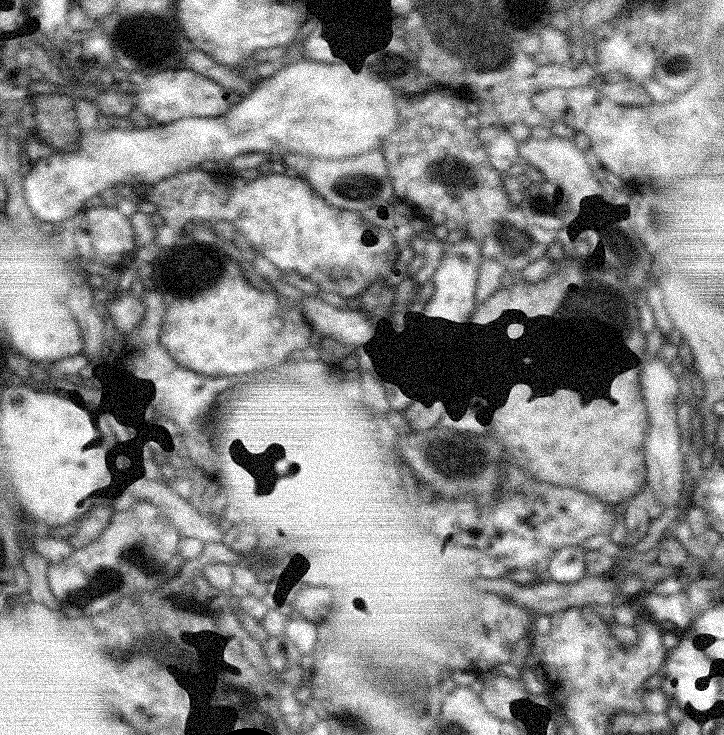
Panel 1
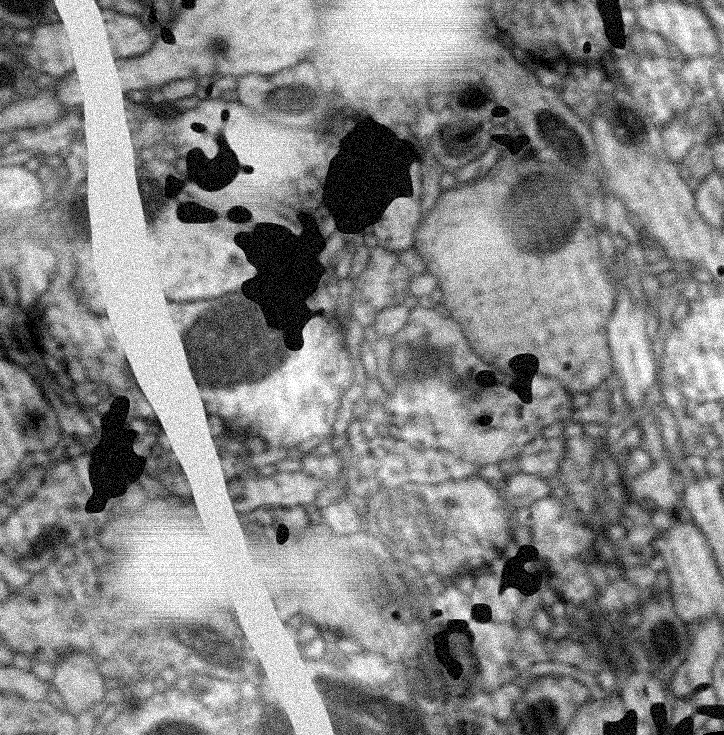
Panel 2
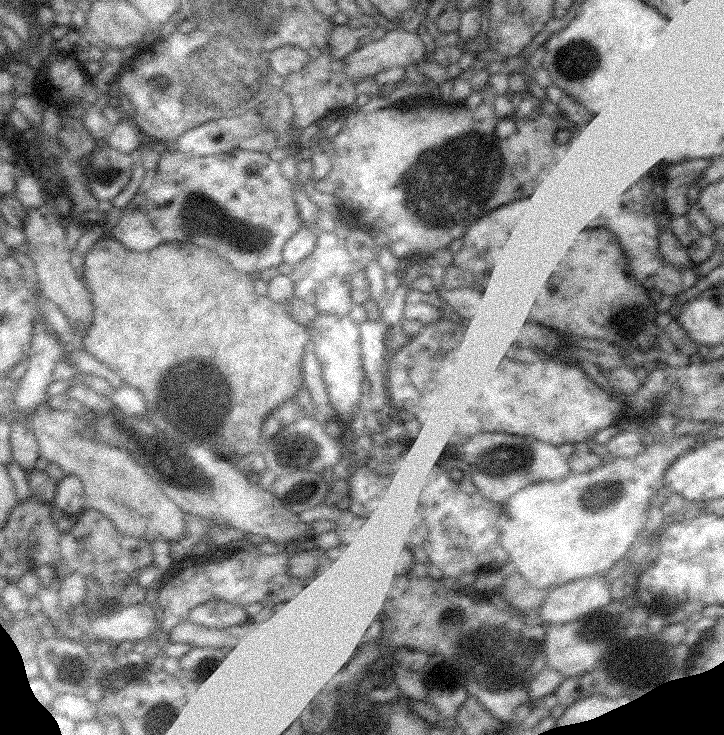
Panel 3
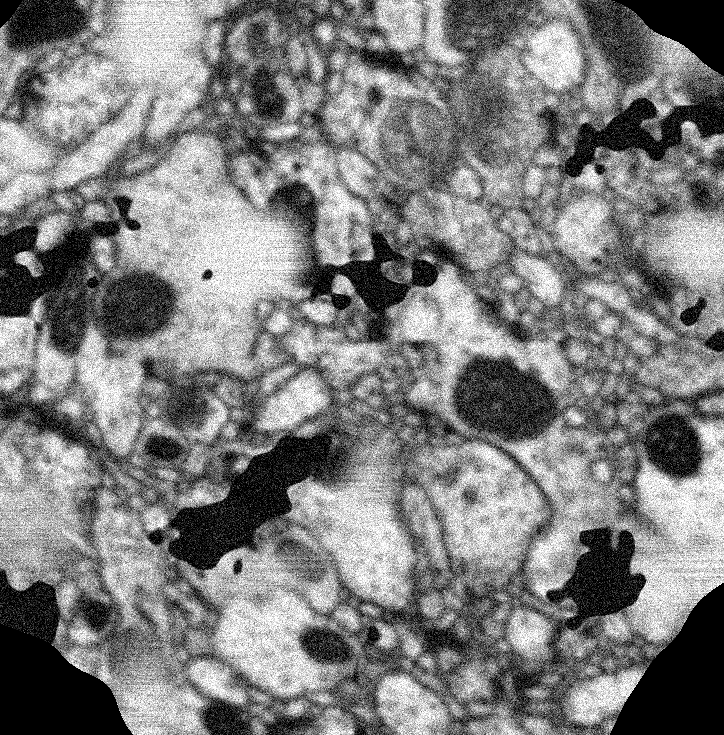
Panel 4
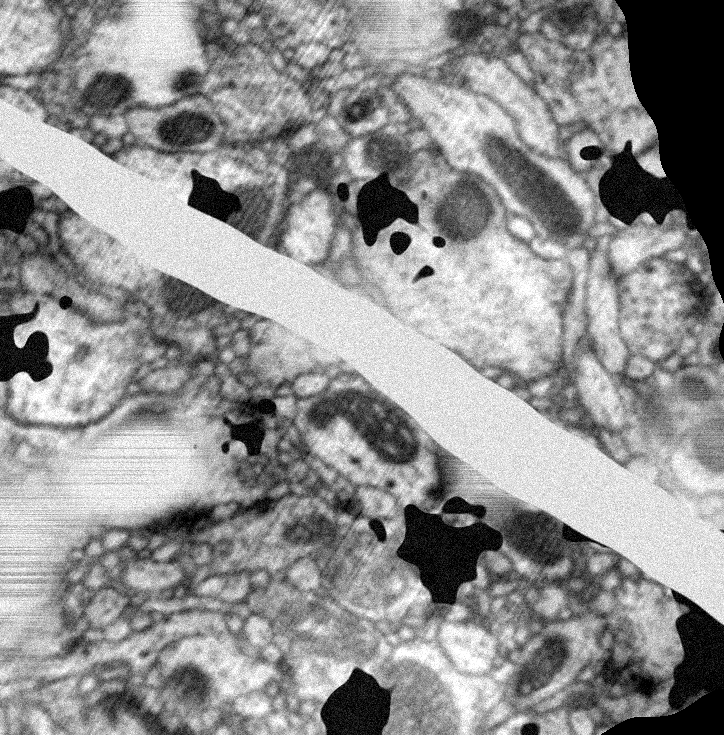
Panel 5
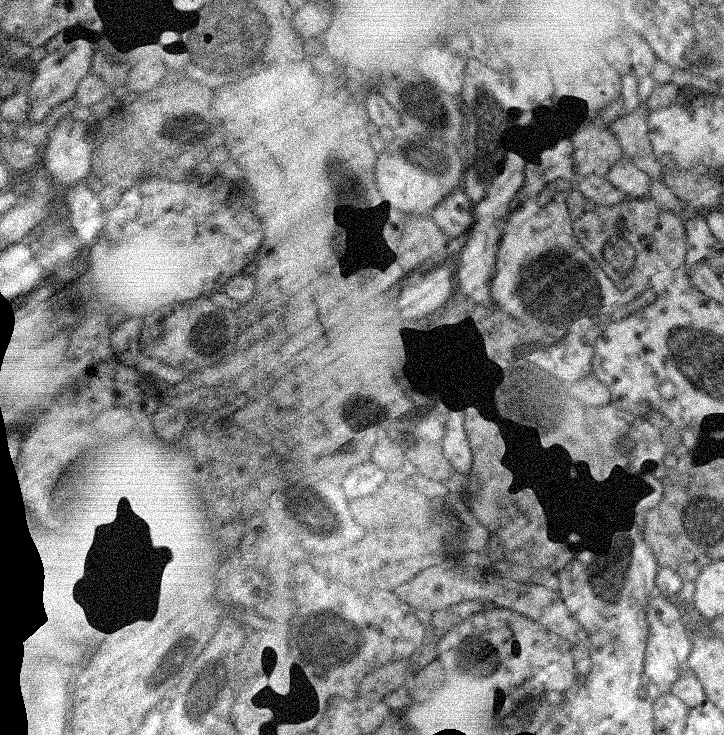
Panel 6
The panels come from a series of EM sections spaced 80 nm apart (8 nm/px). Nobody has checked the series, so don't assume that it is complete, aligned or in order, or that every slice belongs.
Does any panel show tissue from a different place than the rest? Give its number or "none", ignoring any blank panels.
6

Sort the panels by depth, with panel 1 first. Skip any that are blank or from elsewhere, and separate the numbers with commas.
1, 2, 3, 4, 5

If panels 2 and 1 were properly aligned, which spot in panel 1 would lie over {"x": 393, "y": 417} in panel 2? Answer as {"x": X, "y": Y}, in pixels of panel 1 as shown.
{"x": 427, "y": 512}

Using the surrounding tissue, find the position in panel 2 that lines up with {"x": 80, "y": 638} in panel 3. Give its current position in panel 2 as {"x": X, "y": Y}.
{"x": 706, "y": 16}

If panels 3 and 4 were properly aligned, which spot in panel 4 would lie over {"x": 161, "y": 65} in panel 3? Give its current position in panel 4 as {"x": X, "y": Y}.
{"x": 391, "y": 88}

